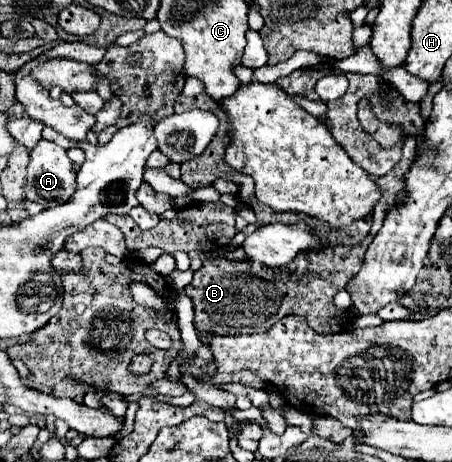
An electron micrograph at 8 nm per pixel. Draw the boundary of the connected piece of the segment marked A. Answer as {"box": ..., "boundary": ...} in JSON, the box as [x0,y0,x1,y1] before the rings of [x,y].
{"box":[27,138,75,208],"boundary":[[[41,138],[29,152],[27,200],[39,202],[45,208],[67,202],[75,190],[71,166],[73,162],[61,146]]]}

